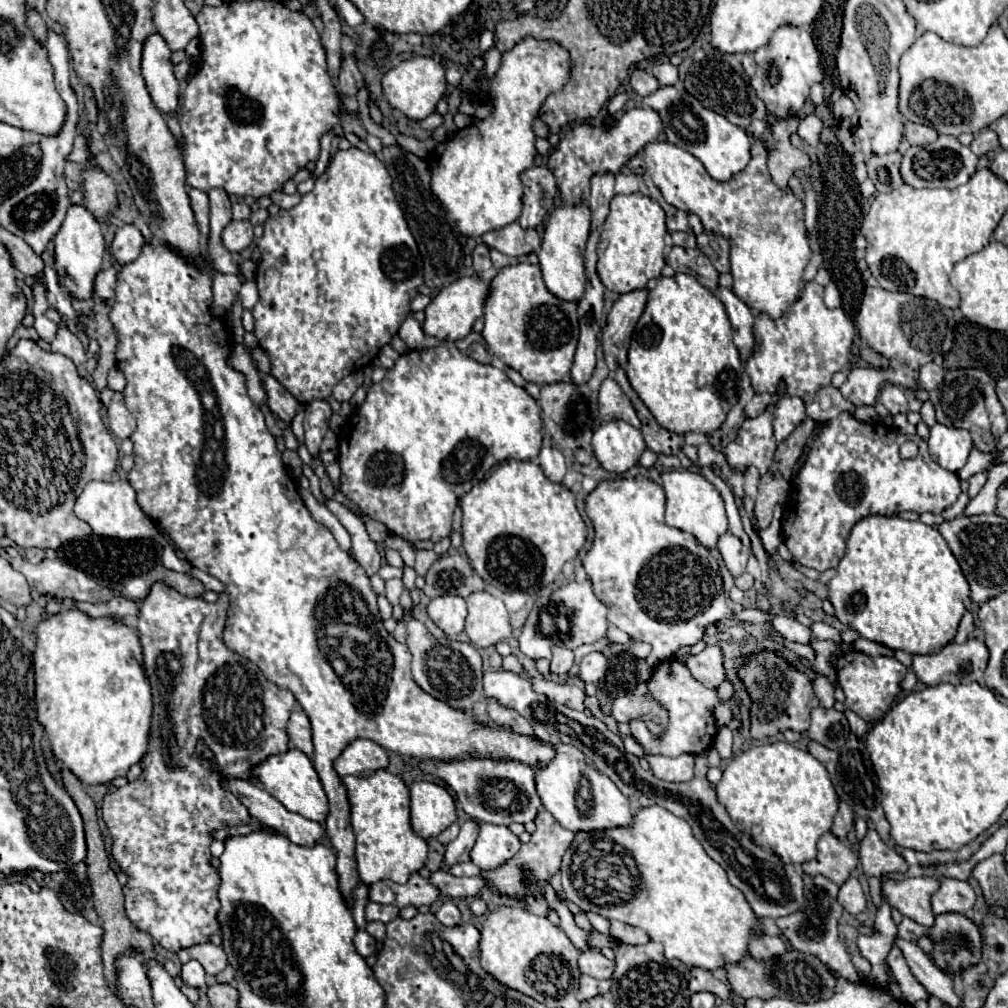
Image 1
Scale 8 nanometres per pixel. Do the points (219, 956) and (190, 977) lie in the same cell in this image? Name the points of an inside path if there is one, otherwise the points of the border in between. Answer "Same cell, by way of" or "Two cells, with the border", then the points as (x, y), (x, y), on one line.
Two cells, with the border (182, 964), (187, 963), (192, 959), (199, 961), (202, 964), (202, 967), (204, 967), (204, 971), (207, 973), (207, 977)

